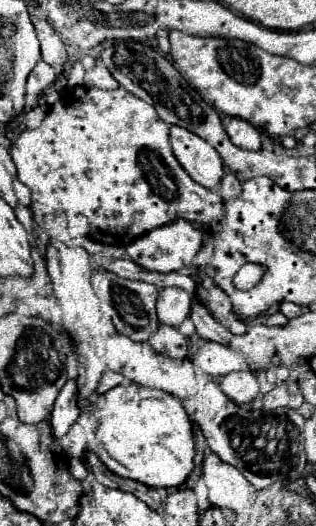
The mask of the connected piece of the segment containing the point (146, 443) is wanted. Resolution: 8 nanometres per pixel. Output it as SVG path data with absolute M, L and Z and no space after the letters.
M140 384L116 386L96 402L98 430L96 454L120 478L132 478L152 488L178 488L194 470L194 428L172 394L144 388Z

